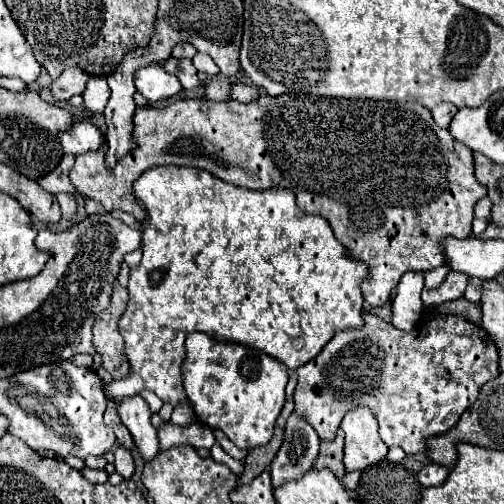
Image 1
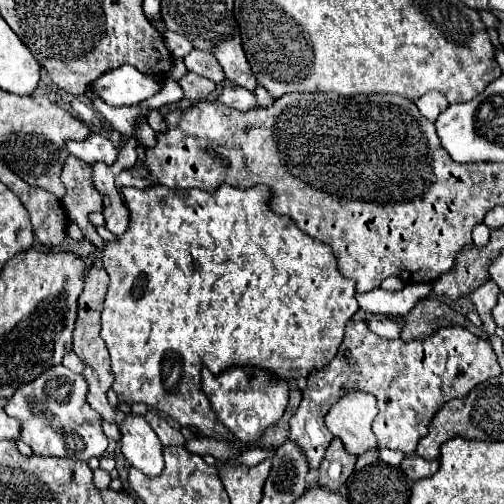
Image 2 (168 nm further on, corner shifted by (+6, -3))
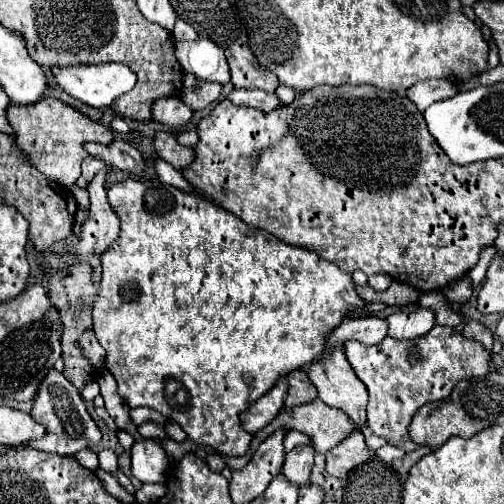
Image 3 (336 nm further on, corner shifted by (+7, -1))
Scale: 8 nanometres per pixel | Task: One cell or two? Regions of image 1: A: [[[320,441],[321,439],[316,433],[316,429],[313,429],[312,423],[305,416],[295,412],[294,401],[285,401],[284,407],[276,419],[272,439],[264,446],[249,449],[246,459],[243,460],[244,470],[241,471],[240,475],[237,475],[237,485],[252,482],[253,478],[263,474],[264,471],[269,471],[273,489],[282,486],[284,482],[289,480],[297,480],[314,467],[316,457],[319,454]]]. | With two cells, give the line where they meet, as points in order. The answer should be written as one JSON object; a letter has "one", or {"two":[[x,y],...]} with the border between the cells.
{"A":{"two":[[294,411],[285,419],[283,438],[269,464],[269,470]]}}

